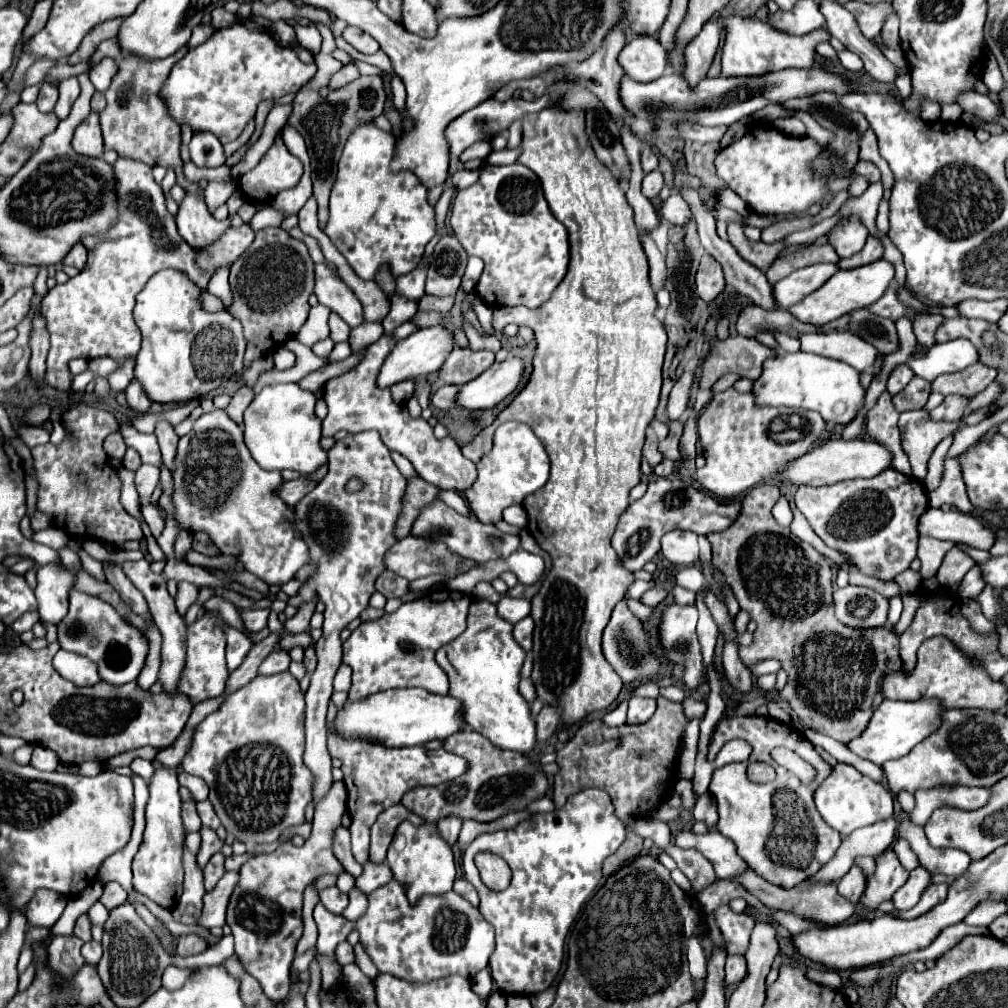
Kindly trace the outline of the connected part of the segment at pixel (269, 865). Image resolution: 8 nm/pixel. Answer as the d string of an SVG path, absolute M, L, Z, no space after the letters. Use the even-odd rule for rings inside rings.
M334 782L330 792L316 806L316 814L314 814L316 820L312 824L312 836L304 842L304 846L298 848L292 842L282 842L274 852L254 856L240 868L240 880L230 896L226 924L232 928L232 936L236 940L236 956L242 962L244 970L252 974L260 982L264 994L276 1002L282 1002L290 992L290 964L294 960L296 942L302 936L302 894L306 886L312 884L322 874L338 876L344 872L344 868L332 854L332 830L340 826L340 816L344 812L346 812L344 782Z

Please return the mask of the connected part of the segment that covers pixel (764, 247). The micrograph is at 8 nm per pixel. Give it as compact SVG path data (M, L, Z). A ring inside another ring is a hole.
M728 224L728 240L736 248L736 252L756 266L758 270L766 272L770 264L774 262L774 252L782 252L786 248L784 242L774 242L774 244L764 244L764 242L752 242L744 236L744 228L740 224Z

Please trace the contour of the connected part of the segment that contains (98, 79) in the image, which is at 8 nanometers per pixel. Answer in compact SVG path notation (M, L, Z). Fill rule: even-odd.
M104 58L98 66L94 66L90 70L90 82L94 84L94 88L98 92L104 92L108 86L110 86L110 80L112 76L116 74L116 64L112 58Z

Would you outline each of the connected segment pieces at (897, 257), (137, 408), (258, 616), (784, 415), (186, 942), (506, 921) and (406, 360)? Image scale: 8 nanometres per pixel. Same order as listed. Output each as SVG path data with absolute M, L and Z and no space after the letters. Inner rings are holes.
M880 236L882 240L882 248L884 248L884 254L882 254L882 260L890 262L896 270L896 282L900 286L904 286L904 264L902 264L902 254L896 250L896 246L890 242L888 236Z
M132 380L128 384L128 388L126 388L126 400L128 400L130 410L134 410L134 412L148 412L150 406L152 406L150 398L146 396L146 392L144 392L144 388L142 388L142 384L138 380Z
M243 609L240 610L240 616L242 616L242 622L248 630L252 632L260 632L267 627L267 619L271 609Z
M728 388L726 392L714 394L698 418L700 450L706 464L696 470L694 478L720 500L740 498L742 492L772 478L788 460L806 454L824 430L826 422L812 410L756 408L752 392L740 394Z
M184 934L178 938L176 952L180 956L190 956L190 954L200 954L206 950L206 940L198 934Z
M588 788L576 792L568 798L568 802L552 810L548 814L532 814L530 818L518 822L518 826L510 830L498 830L490 834L480 834L464 852L462 868L464 878L478 890L480 896L480 914L486 922L490 922L496 930L496 944L490 956L490 974L496 982L496 988L504 994L538 994L554 982L560 972L564 958L564 940L566 934L578 916L582 904L596 892L598 882L602 878L602 862L618 850L618 846L626 838L624 824L614 816L614 806L606 792L596 788ZM492 852L506 860L512 870L512 882L504 890L490 890L482 880L474 866L474 854Z
M424 328L418 330L414 334L410 334L408 338L396 342L394 352L390 352L378 372L376 384L380 388L390 388L392 384L404 382L404 380L416 380L416 378L426 378L432 372L438 372L440 366L444 364L444 358L448 356L448 350L452 350L454 340L452 340L452 332L448 328Z

